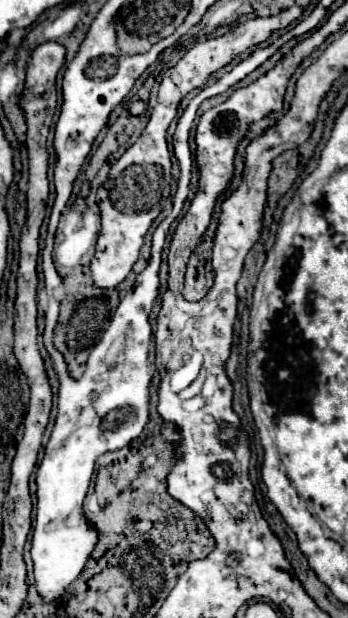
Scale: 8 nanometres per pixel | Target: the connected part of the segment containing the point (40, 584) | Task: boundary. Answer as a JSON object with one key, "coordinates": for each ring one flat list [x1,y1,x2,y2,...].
{"coordinates":[[309,16,309,28,305,28,305,18,291,28,289,32,281,34,275,42,257,48,251,52,245,60,235,64,231,72,227,72,223,78,219,78,215,84,205,86,199,90,183,110,177,122,177,138,173,134,173,154,179,160,181,176,177,182,177,192,173,198,173,210,171,214,155,228,153,242,151,242,151,258,143,272,137,274,133,290,121,300,121,304,115,310,115,318,111,320,109,330,103,334,101,342,94,346,87,360,85,374,81,380,73,380,65,368,63,356,53,348,53,328,57,324,59,314,59,302,49,300,49,308,45,310,45,332,43,332,43,344,47,354,51,356,53,368,59,378,59,400,57,400,57,418,51,432,51,438,45,446,43,462,39,464,35,486,37,486,37,516,35,516,35,528,31,538,31,560,33,560,33,576,37,594,43,602,55,602,65,596,71,582,81,574,87,558,91,556,95,544,97,544,97,532,87,524,83,516,83,498,87,494,91,474,95,470,95,460,107,450,119,450,127,446,131,440,135,440,141,430,145,428,149,420,149,384,151,384,151,372,147,366,147,354,149,354,149,340,151,340,151,326,149,326,149,312,159,292,159,266,161,266,161,250,165,244,165,236,169,232,171,222,179,216,183,202,187,200,189,192,189,180,191,180,191,166,193,156,189,150,189,128,193,124,193,118,197,114,197,108,203,100,225,92,235,82,243,80,247,74,251,74,255,68,259,68,271,54,275,54,287,40,301,36,315,28,315,16]]}

